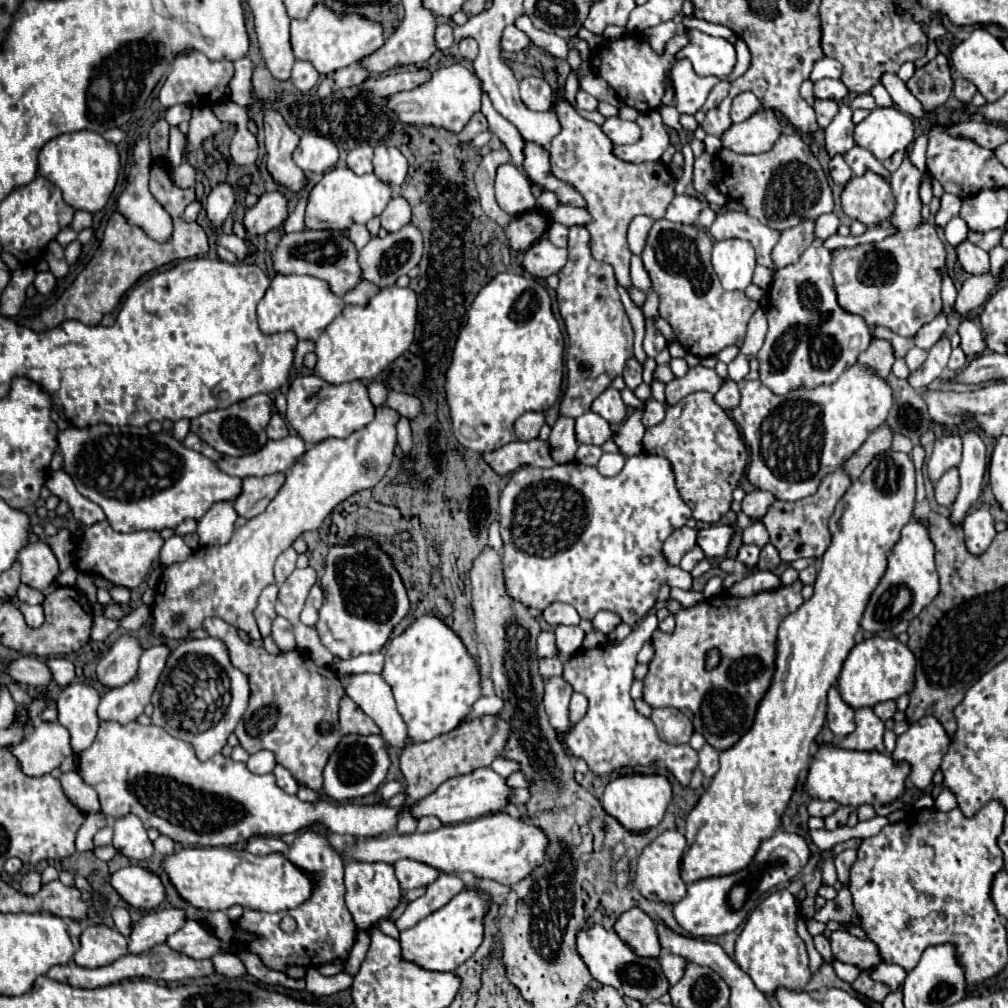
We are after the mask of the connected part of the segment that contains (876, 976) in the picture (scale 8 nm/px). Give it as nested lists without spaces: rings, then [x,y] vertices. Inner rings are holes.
[[[881,962],[879,966],[875,966],[875,970],[873,970],[871,976],[873,976],[873,980],[885,982],[891,990],[897,990],[899,984],[905,980],[907,970],[903,970],[903,966],[895,966],[895,964]]]

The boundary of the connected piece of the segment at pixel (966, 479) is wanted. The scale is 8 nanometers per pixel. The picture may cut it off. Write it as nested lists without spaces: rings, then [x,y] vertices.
[[[969,430],[963,436],[963,458],[959,464],[961,488],[957,500],[951,506],[951,520],[955,524],[963,524],[967,510],[981,496],[985,468],[987,468],[987,448],[981,436],[975,430]]]

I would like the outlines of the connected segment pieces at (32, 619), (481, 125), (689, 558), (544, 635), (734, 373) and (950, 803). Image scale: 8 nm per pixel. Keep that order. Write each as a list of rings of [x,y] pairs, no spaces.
[[[13,598],[13,602],[19,606],[19,610],[23,612],[23,616],[25,616],[25,622],[31,626],[31,628],[39,628],[41,624],[43,624],[43,604],[37,604],[37,606],[25,606],[25,604],[21,604],[17,598]]]
[[[477,112],[477,114],[473,114],[473,118],[469,120],[469,124],[457,134],[457,138],[459,138],[459,142],[469,142],[475,134],[479,134],[479,132],[483,132],[483,130],[487,130],[487,120],[485,120],[485,116],[483,116],[481,112]]]
[[[695,546],[693,550],[689,550],[685,556],[683,556],[683,560],[681,560],[681,568],[683,570],[687,570],[687,572],[691,572],[693,568],[695,568],[695,564],[697,562],[701,562],[705,558],[705,554],[703,554],[703,550],[699,550],[699,546]]]
[[[541,632],[537,638],[537,650],[541,658],[551,658],[557,656],[559,650],[555,646],[555,634],[553,632]]]
[[[739,354],[739,356],[729,364],[729,378],[731,378],[735,384],[741,384],[747,374],[749,374],[749,360],[747,360],[743,354]]]
[[[947,788],[935,798],[935,808],[941,810],[941,812],[949,812],[949,810],[953,810],[953,808],[957,808],[957,806],[959,806],[959,804],[957,804],[955,794],[951,794],[951,790],[947,790]]]

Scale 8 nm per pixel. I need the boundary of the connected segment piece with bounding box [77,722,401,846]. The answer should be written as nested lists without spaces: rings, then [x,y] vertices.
[[[101,722],[93,746],[79,754],[77,772],[89,786],[97,790],[101,810],[107,818],[115,820],[135,814],[145,828],[157,828],[161,834],[181,842],[183,846],[241,846],[253,836],[283,836],[289,832],[299,832],[315,822],[321,822],[337,834],[379,836],[395,828],[397,814],[401,810],[383,804],[333,806],[327,802],[301,802],[297,796],[283,792],[273,774],[257,776],[249,772],[243,762],[235,762],[223,754],[215,754],[207,762],[199,762],[189,742],[173,738],[159,726],[143,726],[139,722],[129,722],[127,726],[119,726],[119,722]]]

